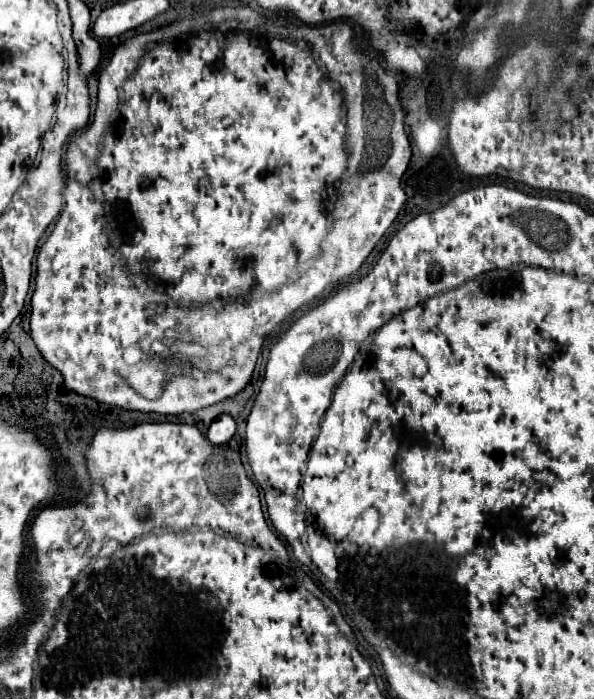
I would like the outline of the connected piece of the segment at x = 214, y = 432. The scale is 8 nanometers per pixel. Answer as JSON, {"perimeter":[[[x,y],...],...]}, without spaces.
{"perimeter":[[[222,414],[210,424],[206,436],[212,444],[226,444],[234,436],[234,432],[236,432],[234,418],[230,414]]]}

